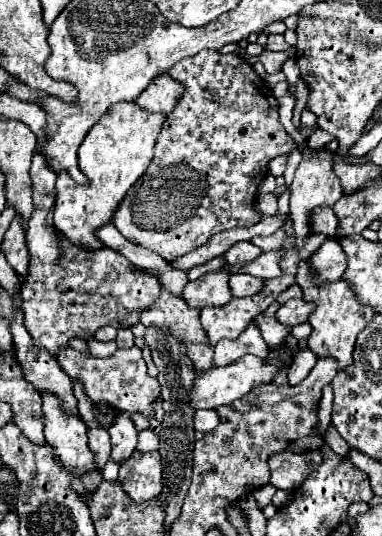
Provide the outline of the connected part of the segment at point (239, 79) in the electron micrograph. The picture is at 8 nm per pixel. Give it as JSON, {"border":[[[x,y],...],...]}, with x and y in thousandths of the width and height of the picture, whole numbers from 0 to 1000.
{"border":[[[526,95],[510,106],[490,106],[453,121],[442,140],[484,162],[479,181],[437,215],[411,256],[406,293],[374,330],[332,356],[296,405],[296,420],[348,453],[406,468],[437,487],[458,487],[537,457],[563,435],[668,420],[683,409],[683,397],[668,390],[673,353],[699,330],[704,300],[757,285],[772,267],[730,229],[725,185],[709,166],[631,103]]]}

